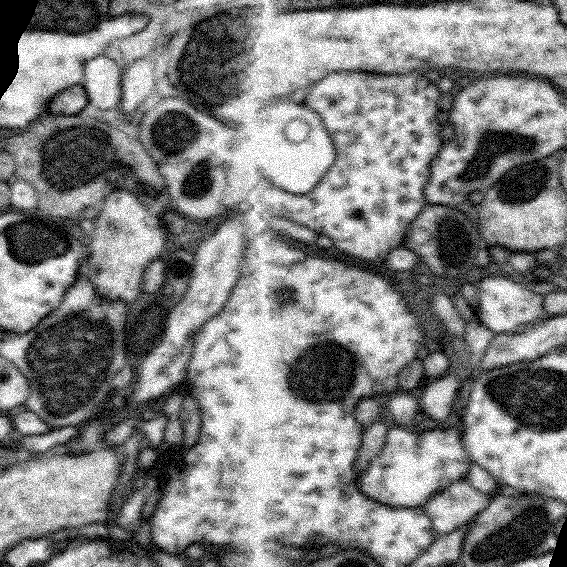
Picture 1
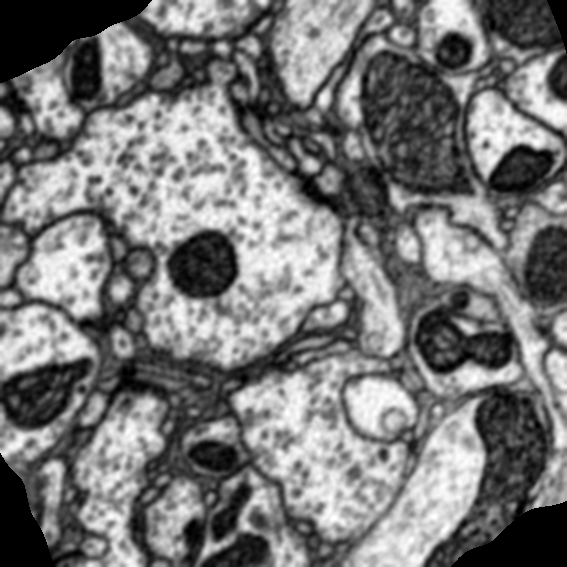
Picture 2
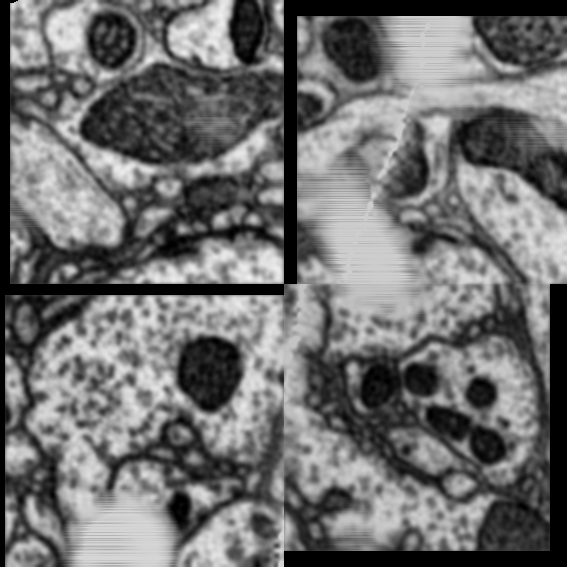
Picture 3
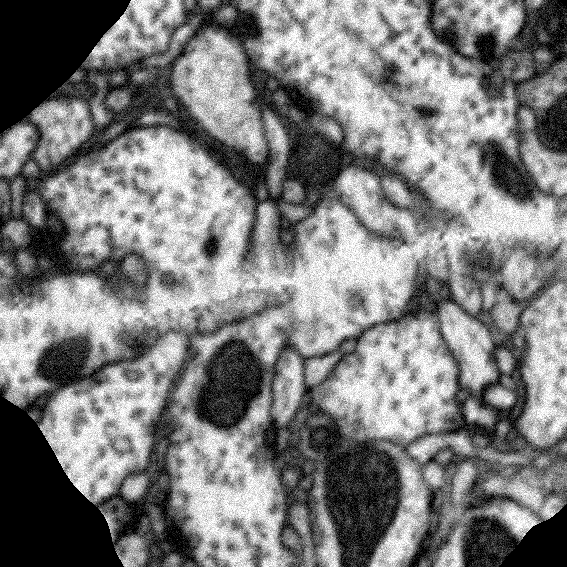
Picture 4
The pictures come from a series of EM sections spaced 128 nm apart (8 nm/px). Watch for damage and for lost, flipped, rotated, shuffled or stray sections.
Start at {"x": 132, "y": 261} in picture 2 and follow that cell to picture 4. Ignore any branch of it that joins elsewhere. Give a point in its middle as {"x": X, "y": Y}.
{"x": 133, "y": 268}

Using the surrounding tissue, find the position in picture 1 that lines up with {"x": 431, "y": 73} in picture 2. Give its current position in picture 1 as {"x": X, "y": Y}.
{"x": 25, "y": 372}

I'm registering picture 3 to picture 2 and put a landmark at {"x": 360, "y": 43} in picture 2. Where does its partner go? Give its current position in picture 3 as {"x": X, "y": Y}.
{"x": 69, "y": 136}

